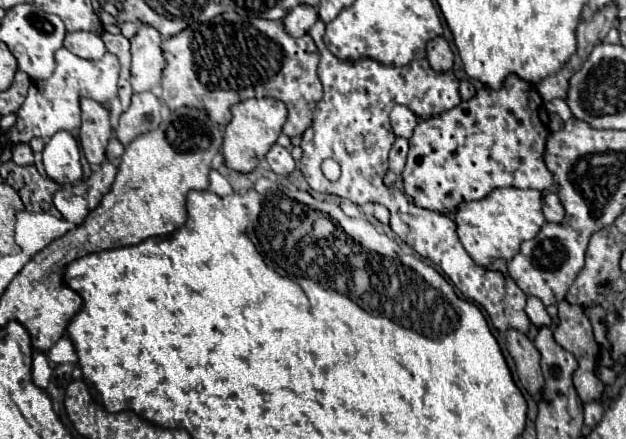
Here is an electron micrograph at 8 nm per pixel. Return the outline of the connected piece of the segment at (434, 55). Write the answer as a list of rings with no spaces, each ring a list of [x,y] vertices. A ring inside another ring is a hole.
[[[434,38],[430,44],[428,44],[428,50],[426,50],[426,58],[430,62],[430,66],[436,70],[436,72],[448,72],[452,70],[452,64],[454,64],[454,54],[448,46],[448,42],[444,38]]]

